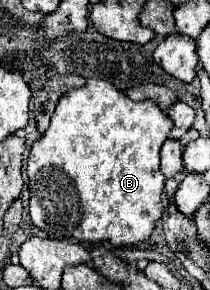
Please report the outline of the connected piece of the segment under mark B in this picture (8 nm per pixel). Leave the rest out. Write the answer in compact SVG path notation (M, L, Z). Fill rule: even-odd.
M87 80L85 86L69 90L59 98L47 132L31 146L29 216L33 224L51 238L75 238L79 242L137 244L151 236L163 216L165 178L159 168L159 150L173 128L171 118L155 102L133 102L107 80Z

